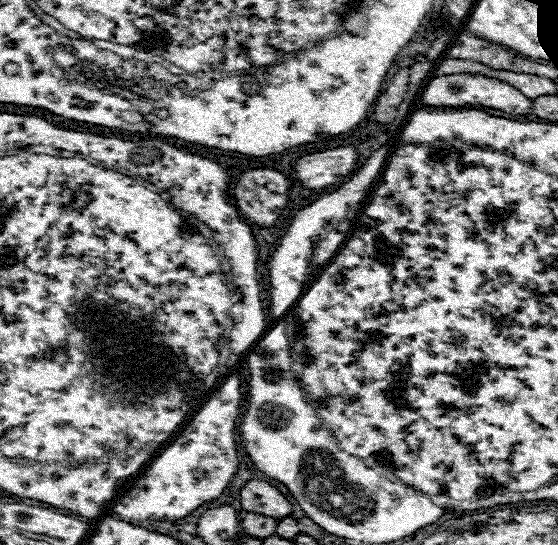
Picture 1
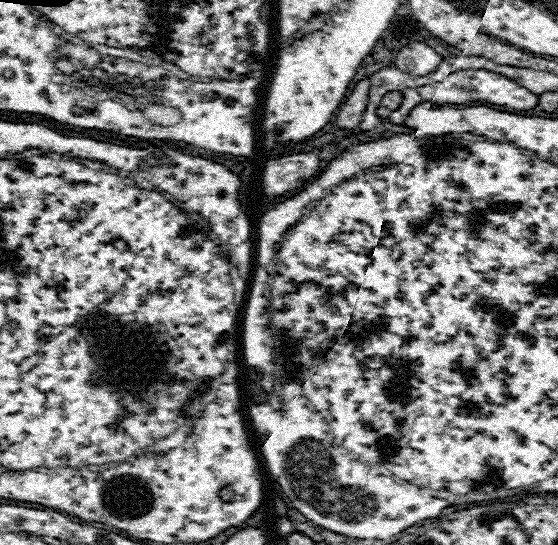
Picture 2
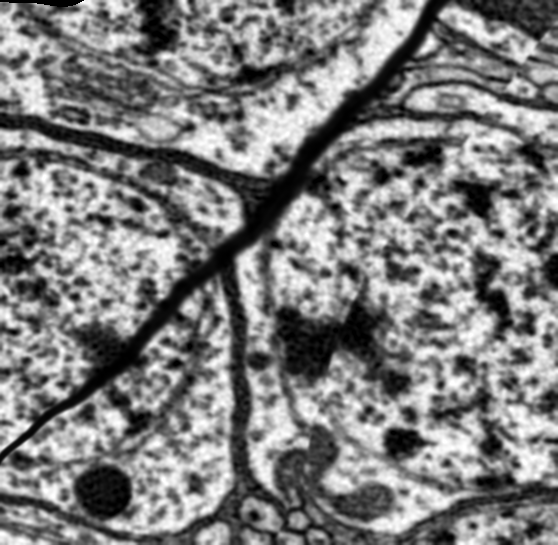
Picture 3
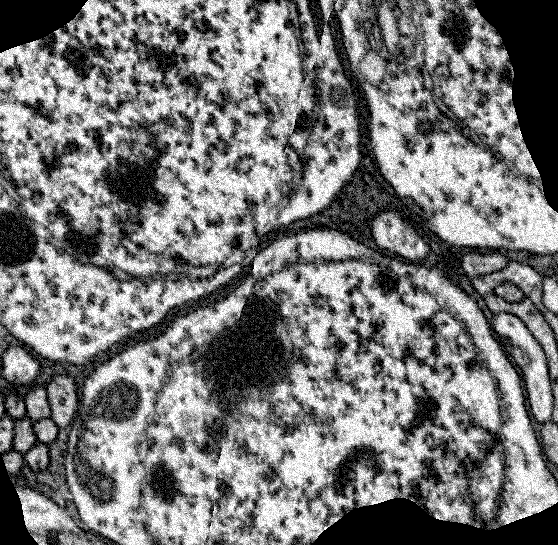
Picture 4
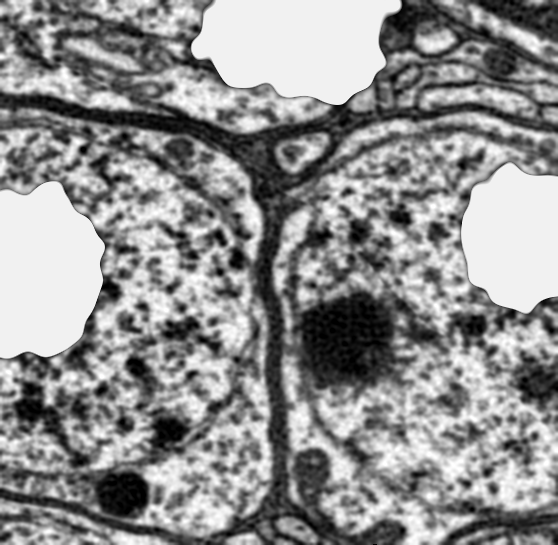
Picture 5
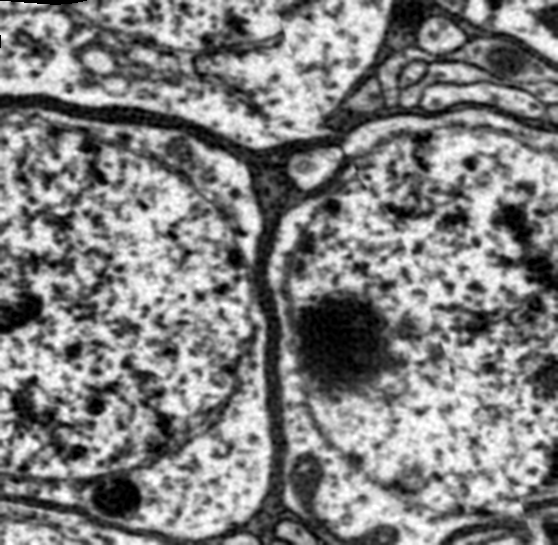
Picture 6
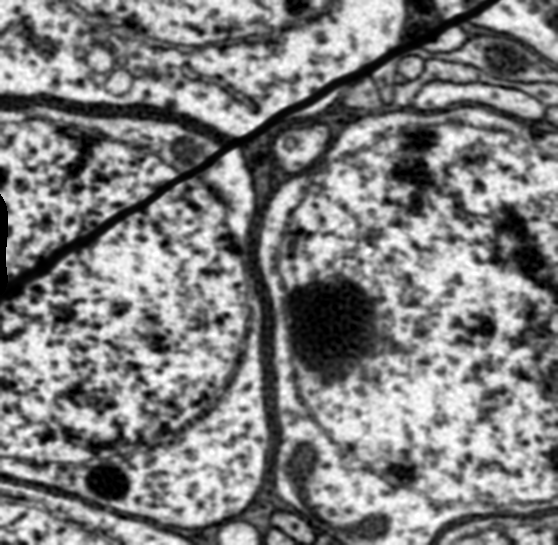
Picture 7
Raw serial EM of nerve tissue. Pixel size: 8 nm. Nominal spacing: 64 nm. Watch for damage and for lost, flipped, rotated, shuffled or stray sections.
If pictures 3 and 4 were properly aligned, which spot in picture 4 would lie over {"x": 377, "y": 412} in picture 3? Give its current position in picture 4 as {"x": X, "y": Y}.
{"x": 181, "y": 445}

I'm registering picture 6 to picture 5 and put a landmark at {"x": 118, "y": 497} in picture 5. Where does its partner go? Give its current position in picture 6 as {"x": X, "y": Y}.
{"x": 114, "y": 499}

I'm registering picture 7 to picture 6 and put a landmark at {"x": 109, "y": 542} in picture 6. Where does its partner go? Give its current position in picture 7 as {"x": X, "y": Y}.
{"x": 100, "y": 527}

